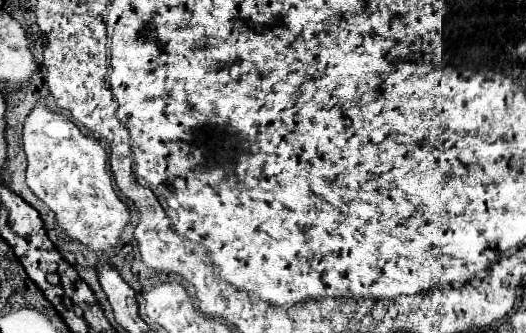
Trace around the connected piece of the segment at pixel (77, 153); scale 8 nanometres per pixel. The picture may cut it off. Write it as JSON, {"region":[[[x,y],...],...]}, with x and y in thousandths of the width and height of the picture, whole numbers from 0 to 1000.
{"region":[[[70,306],[44,378],[44,444],[51,462],[51,559],[70,595],[78,595],[101,637],[112,679],[154,733],[177,751],[203,751],[222,733],[234,685],[245,667],[245,631],[238,607],[219,583],[207,511],[207,468],[184,414],[154,402],[143,366],[120,342],[101,342],[82,306]]]}

